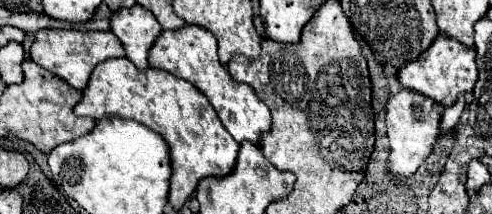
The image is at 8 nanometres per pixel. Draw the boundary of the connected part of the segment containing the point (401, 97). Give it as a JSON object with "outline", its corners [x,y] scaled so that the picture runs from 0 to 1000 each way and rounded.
{"outline":[[[825,416],[797,444],[785,472],[785,593],[793,650],[793,724],[785,762],[801,827],[833,827],[846,808],[846,790],[874,724],[886,668],[886,640],[894,621],[890,575],[894,575],[894,537],[882,519],[882,472],[870,463],[866,444]]]}

